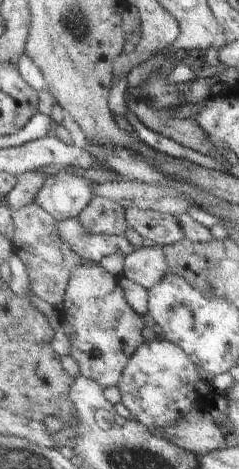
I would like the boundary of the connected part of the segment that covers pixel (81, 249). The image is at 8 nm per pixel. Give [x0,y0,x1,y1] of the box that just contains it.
[58,218,136,263]

